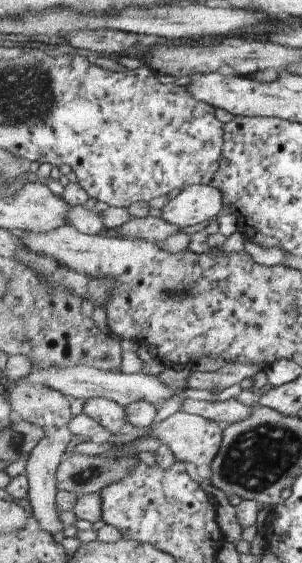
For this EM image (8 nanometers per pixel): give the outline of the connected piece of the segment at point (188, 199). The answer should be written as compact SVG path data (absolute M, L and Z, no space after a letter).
M189 186L163 208L163 217L186 231L193 230L216 219L225 204L224 192L218 186Z

